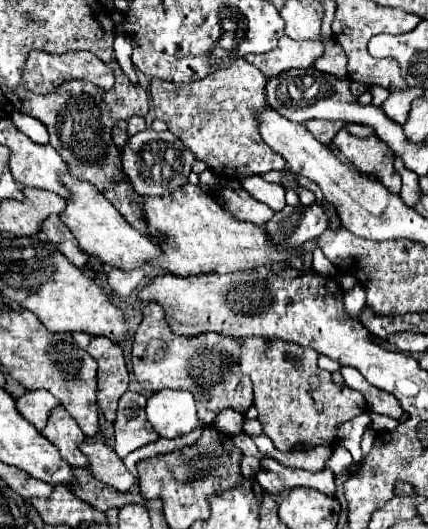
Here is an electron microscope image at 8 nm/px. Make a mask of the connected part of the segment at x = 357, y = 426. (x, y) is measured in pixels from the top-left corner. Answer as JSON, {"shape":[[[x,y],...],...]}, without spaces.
{"shape":[[[363,412],[361,416],[345,422],[341,426],[341,432],[337,432],[337,440],[339,444],[343,444],[351,454],[353,454],[353,460],[361,460],[361,448],[359,448],[359,442],[361,442],[361,434],[365,432],[365,428],[371,426],[371,416],[369,412]]]}

